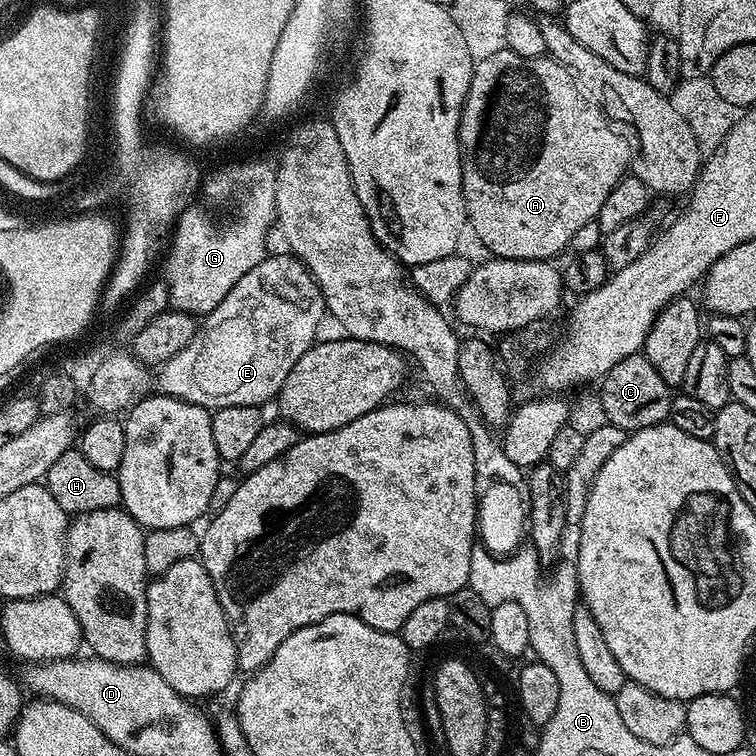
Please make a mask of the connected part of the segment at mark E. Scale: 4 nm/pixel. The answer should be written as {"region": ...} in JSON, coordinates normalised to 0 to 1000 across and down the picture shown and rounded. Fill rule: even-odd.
{"region":[[[385,336],[374,337],[351,337],[349,344],[341,347],[341,352],[336,352],[336,357],[320,362],[320,368],[315,368],[315,373],[310,373],[310,384],[304,384],[304,389],[299,389],[299,394],[294,394],[294,399],[288,399],[288,405],[283,405],[283,410],[272,414],[267,427],[259,435],[257,447],[251,447],[251,452],[246,458],[241,458],[241,463],[235,463],[235,468],[230,468],[230,474],[225,474],[218,481],[210,483],[204,497],[204,513],[210,522],[234,524],[238,529],[245,529],[257,537],[267,537],[276,542],[298,540],[299,537],[331,537],[337,540],[349,537],[353,529],[364,530],[369,525],[373,505],[378,505],[378,495],[384,495],[384,489],[389,489],[389,479],[394,479],[394,474],[399,474],[399,468],[405,468],[405,463],[413,460],[415,451],[419,448],[418,438],[423,434],[423,422],[430,422],[431,418],[423,381],[418,376],[418,369],[407,361],[407,353]]]}

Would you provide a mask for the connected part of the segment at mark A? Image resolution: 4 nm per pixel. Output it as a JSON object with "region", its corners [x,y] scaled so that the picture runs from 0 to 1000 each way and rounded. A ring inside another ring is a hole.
{"region":[[[665,66],[656,71],[648,73],[642,81],[632,81],[627,85],[624,91],[624,102],[622,103],[622,119],[616,124],[616,135],[614,143],[608,148],[608,218],[611,220],[611,257],[614,258],[614,275],[619,280],[616,296],[627,302],[628,308],[638,315],[638,320],[647,328],[652,340],[663,339],[664,341],[675,341],[676,344],[722,344],[729,345],[730,339],[739,336],[745,328],[750,329],[755,324],[759,310],[770,299],[775,299],[775,294],[787,291],[788,284],[796,278],[796,267],[802,267],[803,259],[807,258],[807,251],[812,251],[812,246],[817,246],[817,241],[825,237],[828,229],[832,226],[839,205],[837,197],[831,197],[831,185],[819,175],[821,171],[806,155],[800,153],[798,143],[792,143],[790,138],[782,138],[778,131],[771,127],[765,119],[765,114],[759,108],[759,103],[754,103],[745,87],[733,78],[726,77],[724,73],[712,75],[688,75],[685,71],[673,66]]]}

